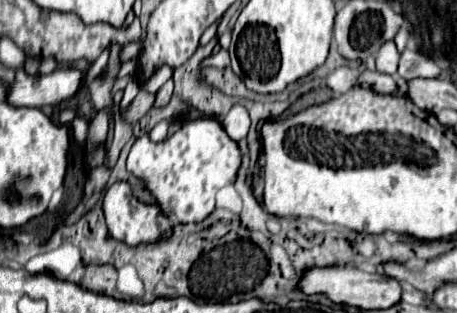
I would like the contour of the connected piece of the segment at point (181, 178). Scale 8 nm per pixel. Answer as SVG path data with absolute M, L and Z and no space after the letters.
M210 116L182 122L180 130L156 144L148 136L140 136L128 154L128 172L146 186L160 212L164 216L174 214L180 224L206 220L214 212L216 192L236 182L240 164L242 154L238 144Z

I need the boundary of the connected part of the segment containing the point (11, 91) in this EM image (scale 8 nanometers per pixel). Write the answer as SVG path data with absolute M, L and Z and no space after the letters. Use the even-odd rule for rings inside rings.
M66 68L52 74L30 76L24 70L16 72L14 82L8 86L8 104L40 108L46 104L58 104L72 98L82 84L82 70Z

